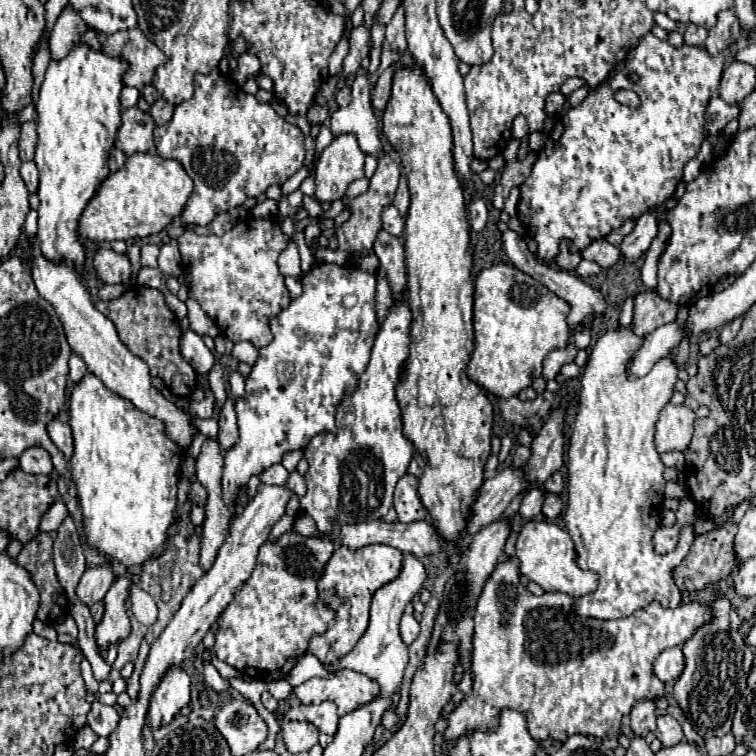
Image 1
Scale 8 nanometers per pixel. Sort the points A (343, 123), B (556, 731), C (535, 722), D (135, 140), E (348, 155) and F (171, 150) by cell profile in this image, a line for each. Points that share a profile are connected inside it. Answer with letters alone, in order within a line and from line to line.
A
B C
D
E
F

